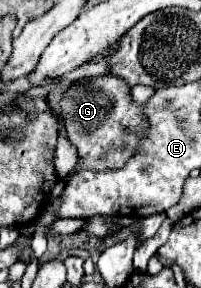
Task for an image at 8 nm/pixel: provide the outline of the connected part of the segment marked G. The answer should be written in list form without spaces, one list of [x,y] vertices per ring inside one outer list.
[[[113,75],[103,77],[85,77],[63,95],[61,113],[63,127],[73,145],[79,149],[79,167],[81,169],[115,169],[133,155],[137,143],[135,135],[141,137],[145,131],[143,107],[135,105],[129,95],[129,87],[123,79]]]

